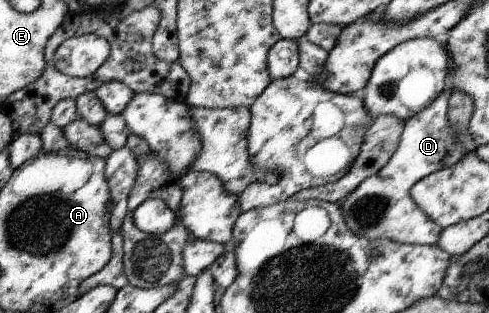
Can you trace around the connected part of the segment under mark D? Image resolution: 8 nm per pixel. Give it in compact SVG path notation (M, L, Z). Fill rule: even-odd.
M452 89L443 90L425 110L412 116L405 124L402 141L398 142L399 150L387 166L373 177L366 178L349 197L340 202L347 226L355 236L369 240L389 238L408 245L437 245L442 228L425 214L411 198L411 188L422 178L443 168L457 164L467 150L457 142L457 129L449 124L449 98Z

